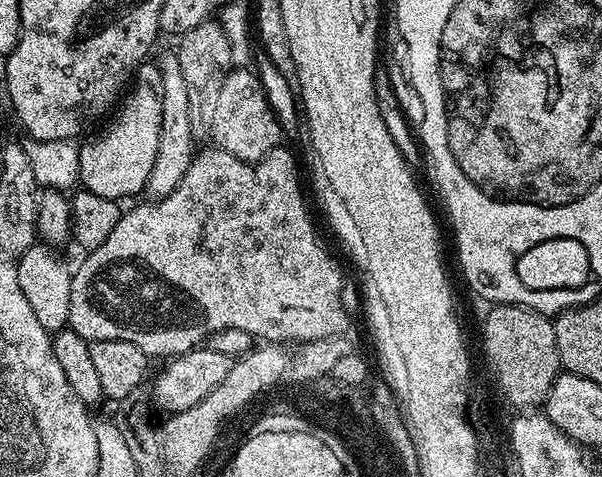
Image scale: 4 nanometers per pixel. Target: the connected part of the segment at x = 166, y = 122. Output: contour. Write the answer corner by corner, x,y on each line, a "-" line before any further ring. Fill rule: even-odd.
175,50
163,52
157,57
161,70
161,138
157,138
157,158
153,158
153,170
149,170
149,178
145,189
148,197
167,196
185,178
185,170
189,170
197,153
197,139
193,134
192,121
189,118
188,87
185,86
184,75
181,74
178,54

